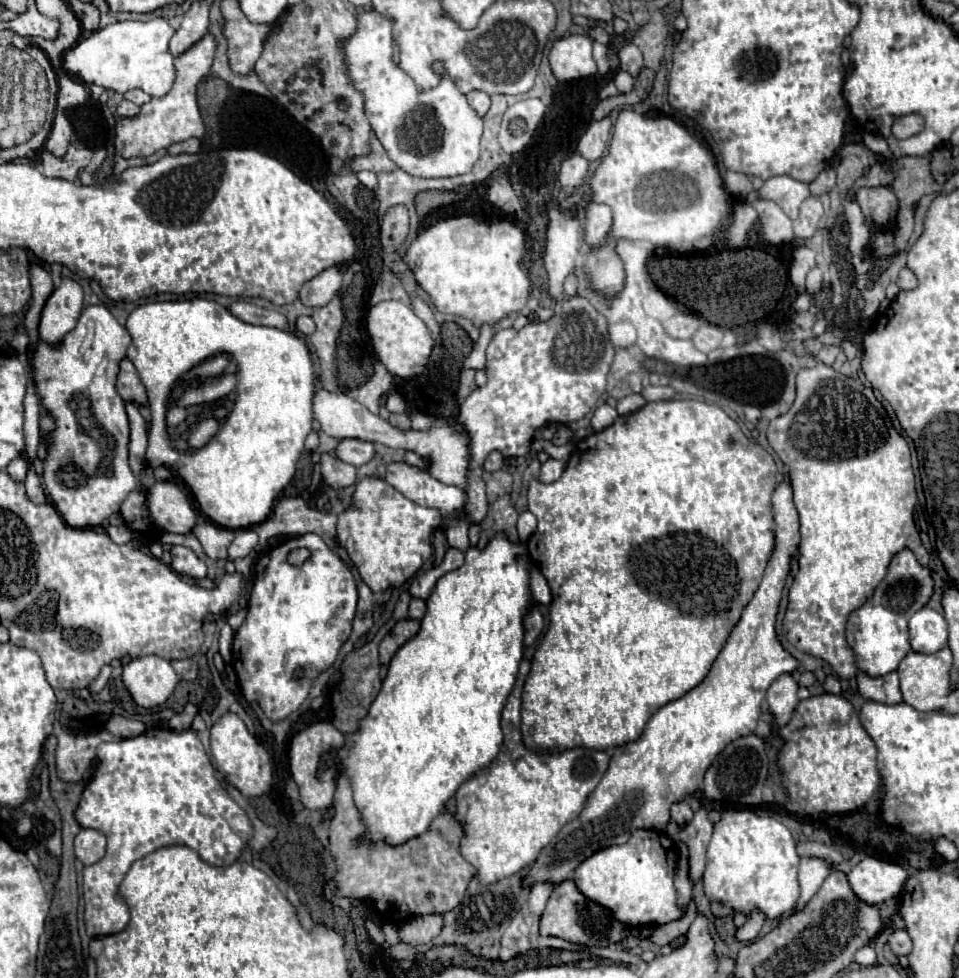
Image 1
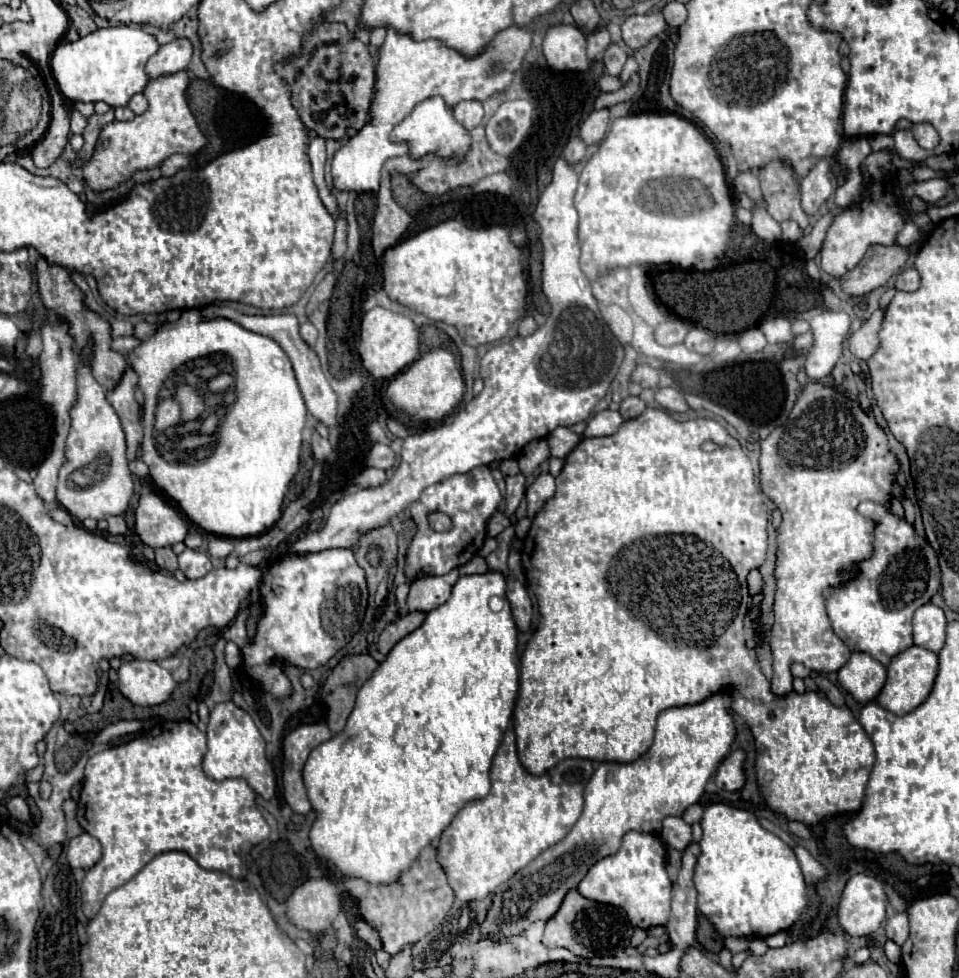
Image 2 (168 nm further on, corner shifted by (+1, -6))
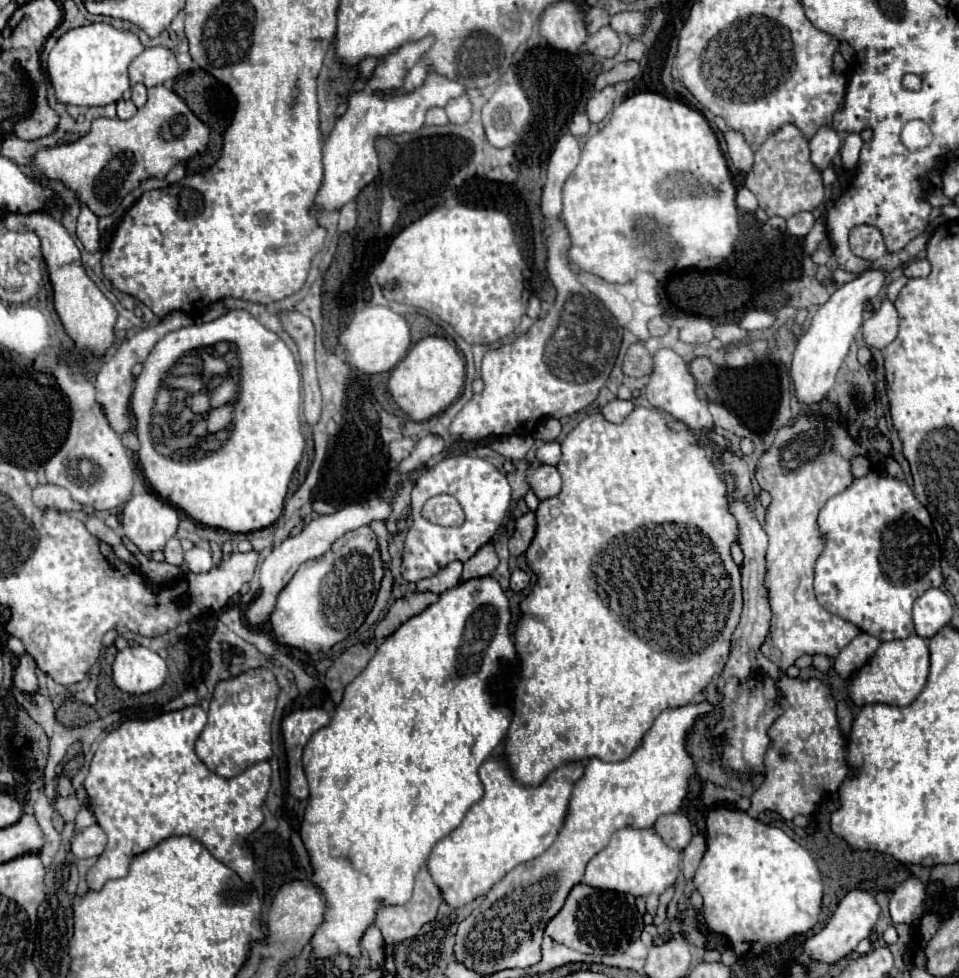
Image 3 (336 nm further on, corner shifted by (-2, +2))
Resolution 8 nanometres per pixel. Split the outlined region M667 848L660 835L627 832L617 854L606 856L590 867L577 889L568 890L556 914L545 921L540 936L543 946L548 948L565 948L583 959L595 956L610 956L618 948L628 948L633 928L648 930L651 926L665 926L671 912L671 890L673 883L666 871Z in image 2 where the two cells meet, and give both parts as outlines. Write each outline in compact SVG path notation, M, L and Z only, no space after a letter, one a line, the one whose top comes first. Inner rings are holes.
M627 832L617 854L606 856L590 867L578 884L578 892L584 898L625 911L633 927L647 931L651 926L665 926L670 918L673 886L666 871L667 851L660 835Z
M578 889L568 890L556 914L545 921L545 927L540 936L543 946L548 948L565 948L583 959L595 956L610 956L618 948L628 948L633 926L625 911L606 903L594 902L593 899L584 898Z

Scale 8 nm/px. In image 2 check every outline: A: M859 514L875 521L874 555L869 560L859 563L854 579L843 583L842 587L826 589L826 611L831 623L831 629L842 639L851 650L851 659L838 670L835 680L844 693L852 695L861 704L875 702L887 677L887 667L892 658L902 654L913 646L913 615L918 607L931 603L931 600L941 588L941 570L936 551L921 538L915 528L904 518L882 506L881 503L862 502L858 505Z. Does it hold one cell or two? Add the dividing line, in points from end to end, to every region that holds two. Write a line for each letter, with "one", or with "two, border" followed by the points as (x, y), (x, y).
A: two, border (851, 653), (853, 651), (863, 651), (886, 667)

